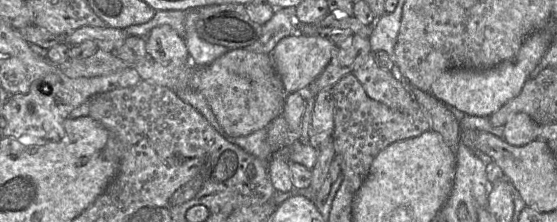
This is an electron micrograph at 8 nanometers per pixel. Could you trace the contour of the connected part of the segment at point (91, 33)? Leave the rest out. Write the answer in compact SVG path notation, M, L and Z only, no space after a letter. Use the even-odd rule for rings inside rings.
M84 26L65 36L65 43L73 46L90 40L96 44L98 49L113 52L123 44L127 37L125 31L120 28Z

